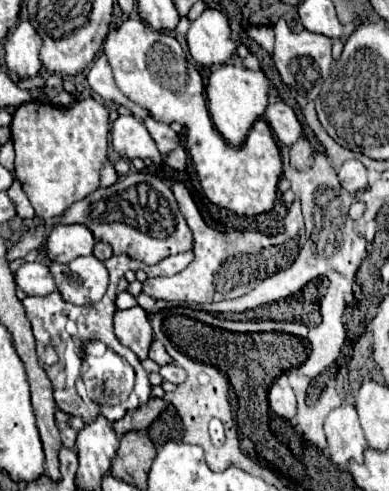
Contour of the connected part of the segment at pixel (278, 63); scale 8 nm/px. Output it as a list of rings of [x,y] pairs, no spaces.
[[[279,19],[273,25],[273,31],[275,31],[273,61],[287,87],[295,89],[295,79],[293,73],[289,71],[289,63],[297,57],[311,57],[311,61],[319,67],[319,81],[325,81],[329,77],[329,69],[333,63],[331,57],[333,41],[329,37],[311,31],[293,31],[287,27],[285,19]]]

